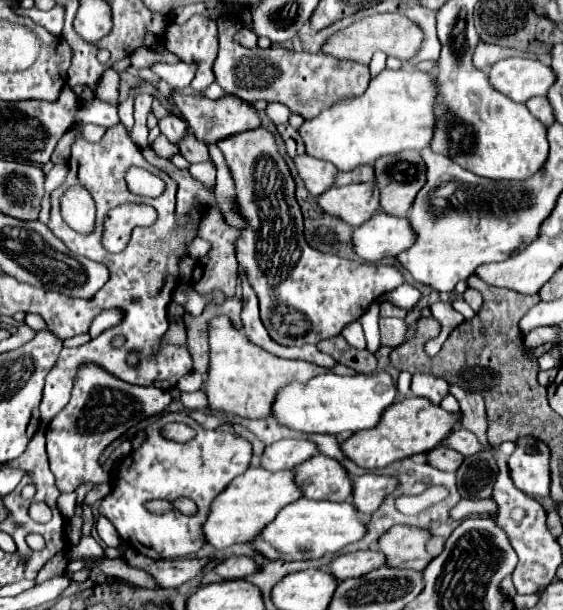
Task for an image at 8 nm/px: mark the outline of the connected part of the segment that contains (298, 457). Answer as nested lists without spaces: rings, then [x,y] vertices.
[[[282,439],[266,447],[262,455],[262,467],[268,471],[284,471],[294,469],[296,465],[304,463],[318,451],[316,443],[308,439]]]

